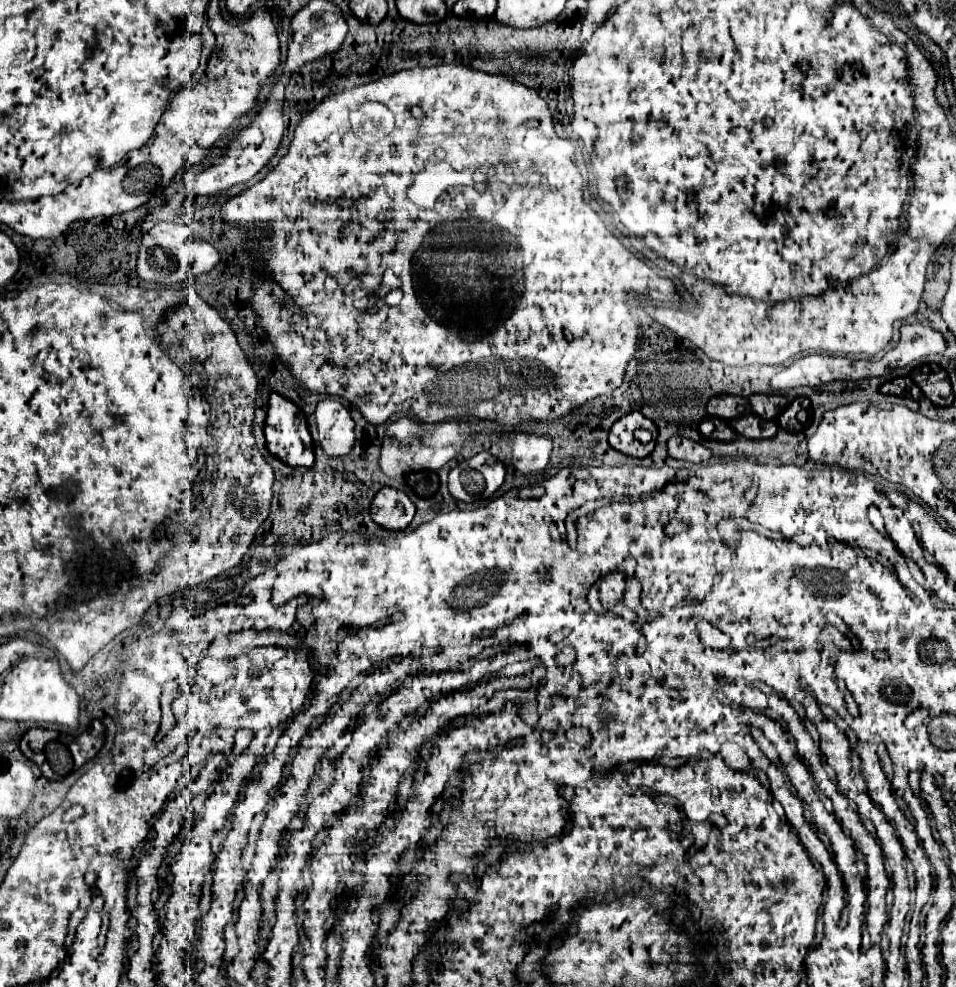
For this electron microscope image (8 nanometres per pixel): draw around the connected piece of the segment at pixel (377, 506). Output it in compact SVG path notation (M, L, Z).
M382 487L370 503L372 521L386 531L406 529L414 513L416 513L416 507L410 501L410 497L404 491L394 487Z

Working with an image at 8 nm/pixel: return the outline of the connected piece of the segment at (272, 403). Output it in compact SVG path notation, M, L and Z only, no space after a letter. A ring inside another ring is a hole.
M278 393L270 395L268 401L268 417L264 425L264 435L266 435L266 447L272 455L276 455L280 461L284 461L290 467L312 467L314 465L314 441L308 431L306 417L302 411L288 399L284 399Z

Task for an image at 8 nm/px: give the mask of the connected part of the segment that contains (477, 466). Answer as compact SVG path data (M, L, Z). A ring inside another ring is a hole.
M478 453L472 459L458 463L448 477L448 489L452 497L464 503L486 501L504 483L506 469L490 453Z

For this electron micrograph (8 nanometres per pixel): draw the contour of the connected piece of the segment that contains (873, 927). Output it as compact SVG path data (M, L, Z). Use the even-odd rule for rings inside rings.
M870 907L866 927L870 929L870 937L872 937L874 943L882 937L882 929L884 929L884 925L886 925L886 915L882 913L882 907Z

